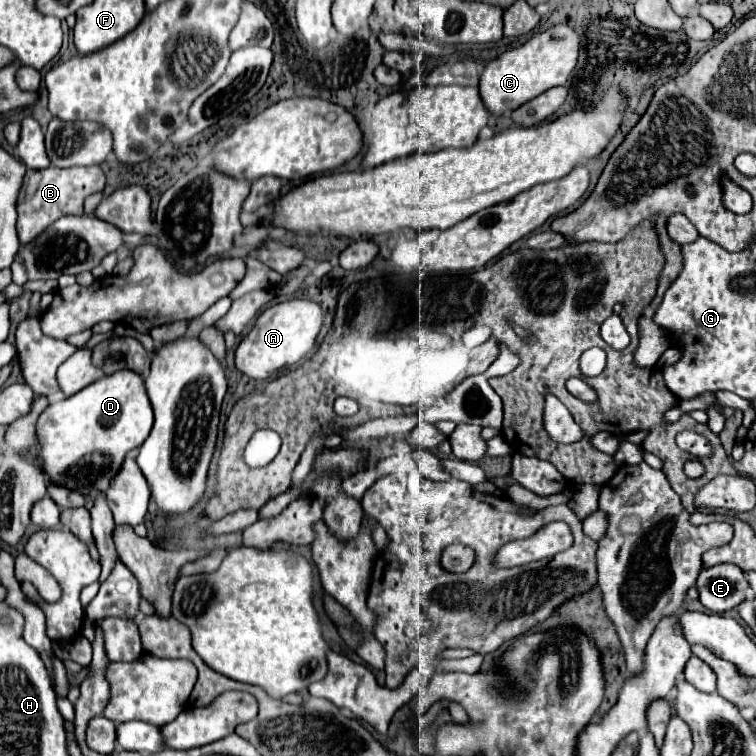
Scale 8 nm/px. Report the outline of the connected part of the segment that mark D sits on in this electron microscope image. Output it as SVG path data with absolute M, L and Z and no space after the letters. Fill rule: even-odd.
M115 371L83 387L79 393L49 405L37 421L39 445L35 451L43 457L47 481L63 483L83 495L93 489L107 491L125 455L145 441L151 427L153 409L145 393L143 377L133 375L133 371ZM89 455L93 455L93 465L79 465Z

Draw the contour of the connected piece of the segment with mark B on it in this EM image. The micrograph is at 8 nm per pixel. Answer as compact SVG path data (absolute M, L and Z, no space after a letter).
M47 167L47 169L27 169L23 187L19 191L17 199L17 235L21 245L31 243L49 223L55 223L61 219L61 215L83 215L83 201L91 193L103 191L105 187L105 175L101 167L69 167L69 169L57 169L57 167Z

